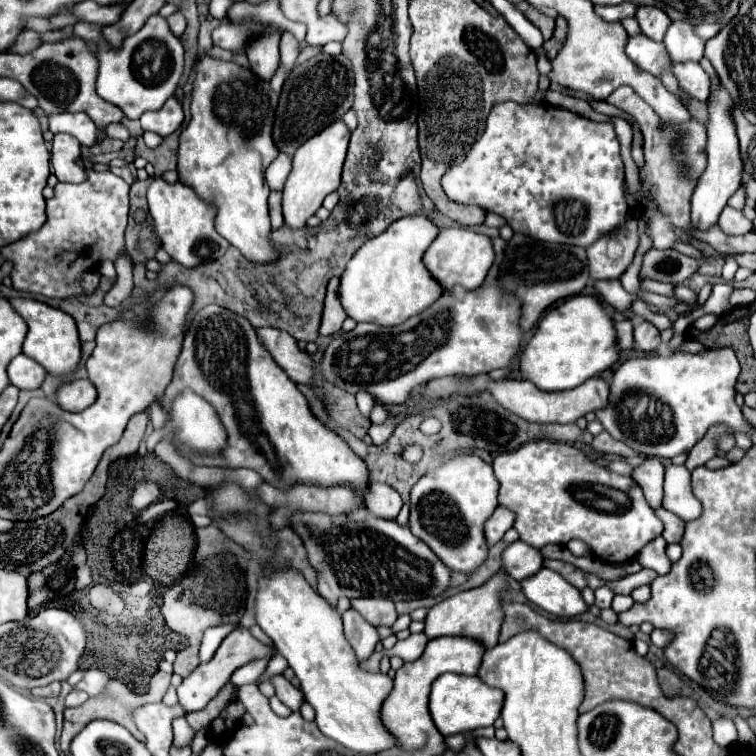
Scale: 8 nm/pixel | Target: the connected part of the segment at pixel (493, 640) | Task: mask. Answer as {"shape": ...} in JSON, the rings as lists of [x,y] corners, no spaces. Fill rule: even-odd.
{"shape":[[[496,573],[492,579],[488,579],[484,585],[476,587],[476,589],[470,589],[470,591],[462,591],[462,593],[456,593],[440,603],[436,603],[428,615],[426,615],[426,627],[424,627],[424,633],[428,637],[444,637],[444,635],[450,635],[450,637],[470,637],[474,641],[478,641],[484,649],[492,649],[496,643],[498,643],[498,631],[500,631],[500,625],[502,625],[502,609],[500,609],[500,595],[506,587],[506,581],[504,581],[504,573]]]}

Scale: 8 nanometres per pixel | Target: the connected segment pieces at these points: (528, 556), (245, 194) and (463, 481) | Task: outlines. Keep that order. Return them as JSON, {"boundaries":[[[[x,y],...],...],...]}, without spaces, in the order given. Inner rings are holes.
{"boundaries":[[[[514,541],[502,551],[502,569],[516,581],[534,575],[542,567],[542,555],[538,549],[524,541]]],[[[198,57],[194,63],[196,77],[190,93],[190,123],[180,133],[178,147],[178,181],[192,187],[196,195],[216,209],[214,227],[228,239],[230,245],[242,251],[244,257],[256,263],[266,263],[276,259],[276,251],[268,241],[270,217],[268,217],[268,195],[270,189],[264,185],[264,171],[276,159],[278,149],[272,143],[272,123],[278,105],[278,95],[270,89],[270,83],[258,79],[250,69],[244,69],[230,61],[220,61],[214,57]]],[[[454,455],[446,463],[438,465],[436,469],[428,471],[426,475],[422,475],[420,481],[412,487],[412,493],[410,493],[410,503],[412,503],[410,505],[412,507],[412,511],[410,511],[410,529],[452,571],[460,571],[460,573],[474,571],[474,569],[480,567],[480,563],[486,559],[486,553],[488,553],[482,525],[494,513],[494,509],[498,507],[498,501],[496,501],[498,489],[500,489],[500,483],[498,483],[496,475],[492,473],[492,465],[484,463],[476,455]]]]}

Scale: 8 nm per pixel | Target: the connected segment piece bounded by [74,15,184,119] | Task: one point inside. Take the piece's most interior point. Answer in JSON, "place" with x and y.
{"place":[141,76]}

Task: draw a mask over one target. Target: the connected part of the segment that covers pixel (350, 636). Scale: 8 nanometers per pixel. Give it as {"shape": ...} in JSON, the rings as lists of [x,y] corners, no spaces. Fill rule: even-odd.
{"shape":[[[354,609],[344,611],[342,621],[344,621],[346,641],[352,645],[358,659],[368,659],[372,655],[376,643],[380,641],[376,629],[370,623],[366,623],[366,619],[362,619],[362,615],[358,615],[358,611],[354,611]]]}

